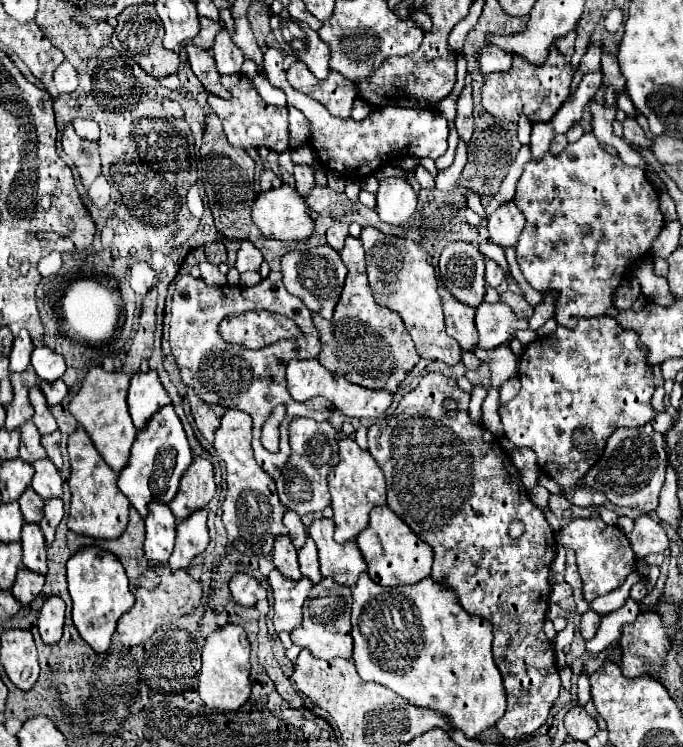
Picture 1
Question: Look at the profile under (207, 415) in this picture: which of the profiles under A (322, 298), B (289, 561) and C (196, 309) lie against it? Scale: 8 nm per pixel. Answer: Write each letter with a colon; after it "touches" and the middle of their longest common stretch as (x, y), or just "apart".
A: apart
B: apart
C: touches (198, 396)

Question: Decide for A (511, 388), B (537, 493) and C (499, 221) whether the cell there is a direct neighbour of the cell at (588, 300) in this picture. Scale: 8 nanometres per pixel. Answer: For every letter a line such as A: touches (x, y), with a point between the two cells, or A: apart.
A: apart
B: apart
C: touches (523, 218)

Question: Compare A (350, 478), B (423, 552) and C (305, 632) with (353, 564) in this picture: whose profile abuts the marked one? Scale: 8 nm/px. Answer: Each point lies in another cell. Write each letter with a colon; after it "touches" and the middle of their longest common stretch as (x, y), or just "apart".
A: touches (333, 534)
B: touches (361, 554)
C: touches (337, 581)

